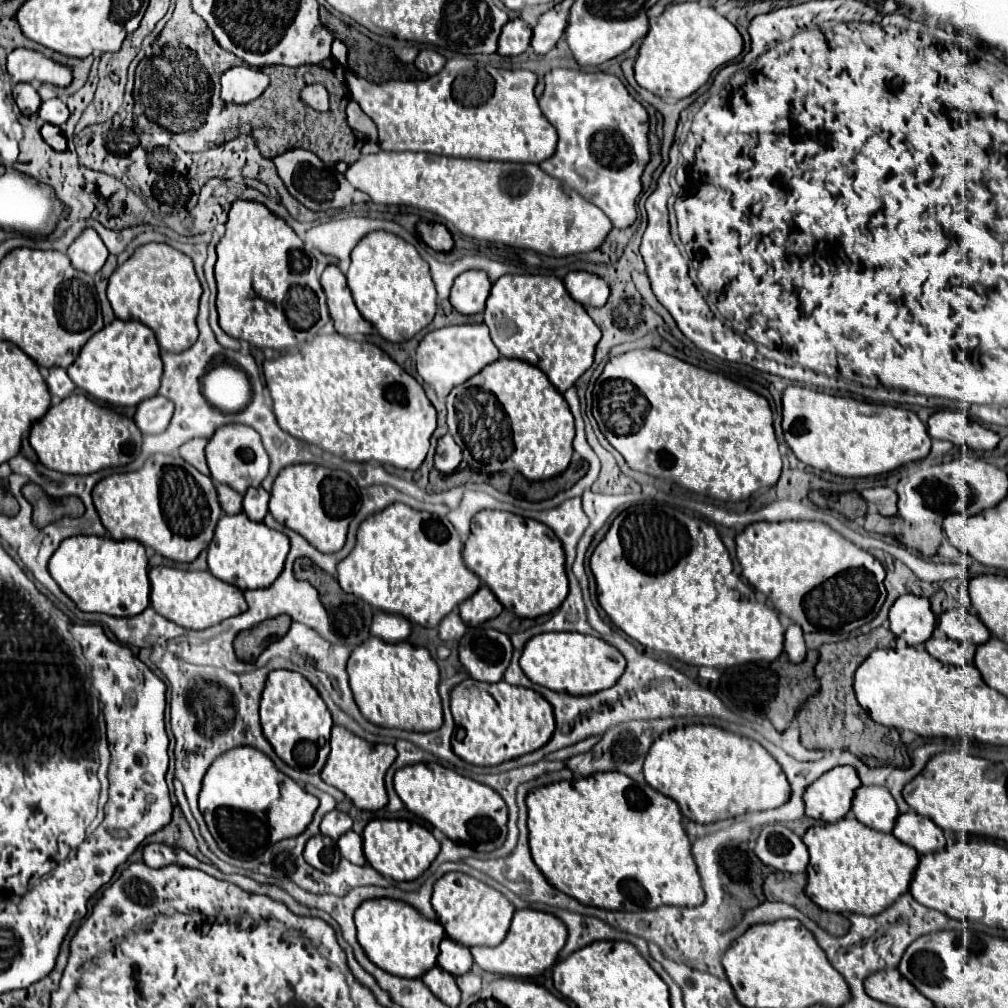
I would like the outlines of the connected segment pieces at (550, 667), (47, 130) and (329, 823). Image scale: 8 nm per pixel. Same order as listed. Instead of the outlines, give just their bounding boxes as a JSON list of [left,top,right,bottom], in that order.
[[519,632,625,696],[41,124,67,152],[321,810,351,840]]

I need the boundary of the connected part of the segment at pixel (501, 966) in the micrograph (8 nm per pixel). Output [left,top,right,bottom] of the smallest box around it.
[471,910,567,982]

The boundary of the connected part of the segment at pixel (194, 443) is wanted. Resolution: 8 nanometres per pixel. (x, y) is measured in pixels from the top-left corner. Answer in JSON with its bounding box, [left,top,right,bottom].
[179,438,211,476]

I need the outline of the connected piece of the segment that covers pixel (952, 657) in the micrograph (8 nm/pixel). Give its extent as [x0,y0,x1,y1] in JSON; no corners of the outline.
[925,638,967,666]

